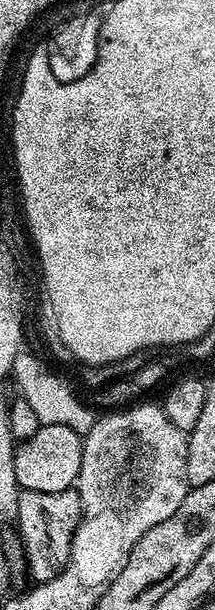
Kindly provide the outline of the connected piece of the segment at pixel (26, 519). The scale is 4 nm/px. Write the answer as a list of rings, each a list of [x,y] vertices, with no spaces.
[[[22,490],[17,497],[16,530],[25,546],[25,562],[28,574],[33,574],[34,584],[51,581],[67,565],[71,553],[71,541],[81,520],[81,498],[76,490],[41,493]]]

